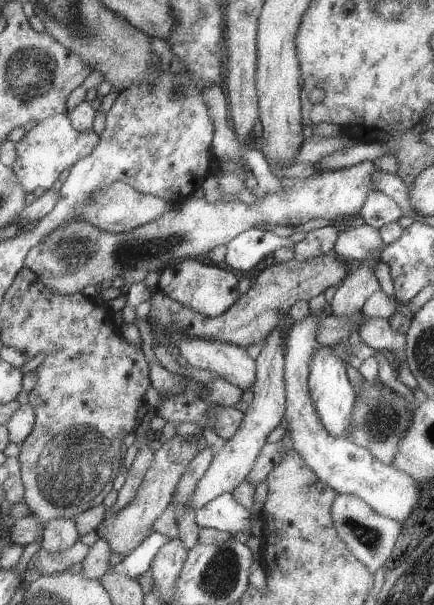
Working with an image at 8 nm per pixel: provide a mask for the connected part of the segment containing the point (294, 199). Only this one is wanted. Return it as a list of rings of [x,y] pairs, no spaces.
[[[364,160],[352,167],[329,171],[310,182],[288,181],[282,191],[258,197],[252,204],[240,200],[208,203],[204,197],[190,197],[178,209],[130,232],[112,234],[88,222],[71,223],[56,229],[48,240],[27,253],[25,268],[38,275],[40,282],[56,293],[72,295],[92,285],[122,277],[130,285],[144,281],[150,272],[160,273],[177,260],[206,258],[218,245],[227,245],[234,237],[257,227],[309,226],[313,218],[339,220],[363,211],[368,196],[378,190],[371,177],[372,161]]]

